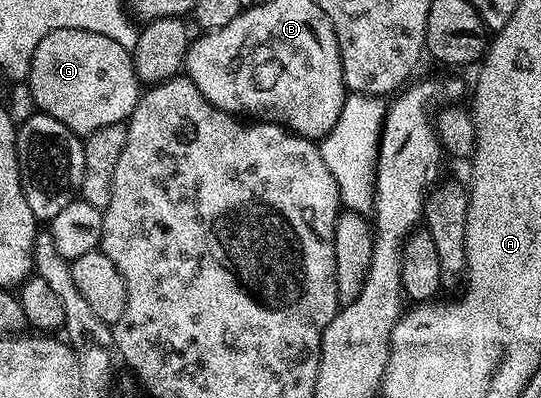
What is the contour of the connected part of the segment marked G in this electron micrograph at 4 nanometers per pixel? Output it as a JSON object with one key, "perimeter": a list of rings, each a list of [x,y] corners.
{"perimeter":[[[55,29],[47,33],[33,54],[27,84],[40,114],[55,117],[55,121],[67,125],[67,129],[82,137],[88,137],[91,132],[107,125],[125,123],[133,114],[139,98],[139,80],[130,48],[119,45],[119,41],[111,41],[111,37],[103,37],[103,33],[83,29]]]}

